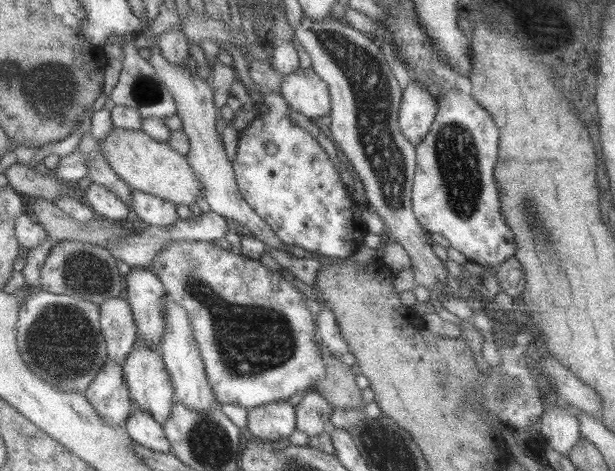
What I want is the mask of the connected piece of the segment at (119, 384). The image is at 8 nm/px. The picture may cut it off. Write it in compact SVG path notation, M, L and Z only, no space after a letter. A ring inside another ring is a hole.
M109 359L105 363L85 394L109 425L127 428L134 399L124 375L124 365L115 362Z

